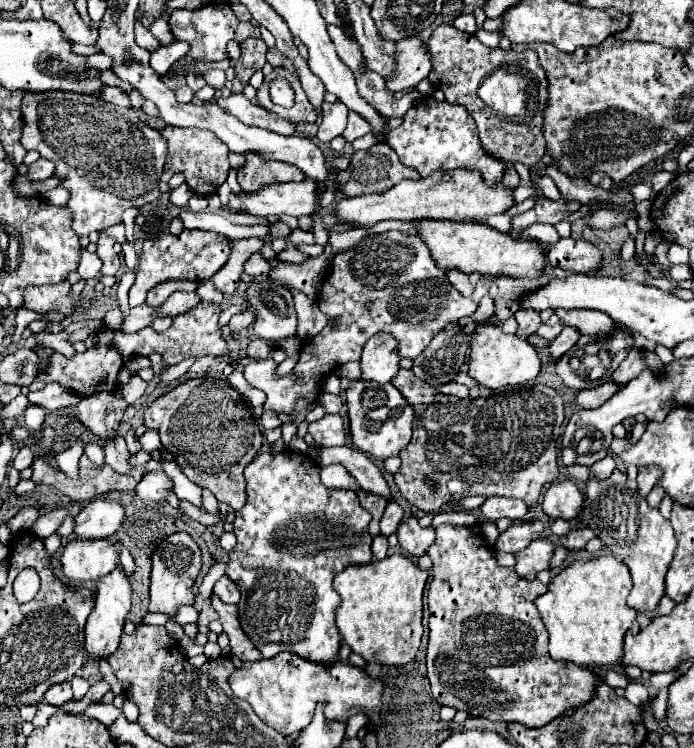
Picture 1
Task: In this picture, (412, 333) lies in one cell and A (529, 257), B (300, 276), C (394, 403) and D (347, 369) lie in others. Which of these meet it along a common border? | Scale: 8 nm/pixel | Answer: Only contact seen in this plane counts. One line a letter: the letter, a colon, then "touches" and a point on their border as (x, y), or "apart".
A: touches (429, 252)
B: touches (320, 286)
C: apart
D: touches (346, 363)

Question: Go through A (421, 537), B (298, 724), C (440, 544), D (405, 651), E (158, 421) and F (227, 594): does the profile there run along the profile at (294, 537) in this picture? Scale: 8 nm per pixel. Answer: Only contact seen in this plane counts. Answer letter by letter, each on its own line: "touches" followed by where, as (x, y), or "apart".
A: apart
B: touches (300, 655)
C: apart
D: touches (339, 595)
E: touches (245, 481)
F: touches (236, 587)

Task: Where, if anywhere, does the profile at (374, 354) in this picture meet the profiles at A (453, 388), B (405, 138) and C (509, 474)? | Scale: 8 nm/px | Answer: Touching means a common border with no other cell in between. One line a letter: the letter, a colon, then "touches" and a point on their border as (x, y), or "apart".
A: apart
B: apart
C: touches (394, 375)

